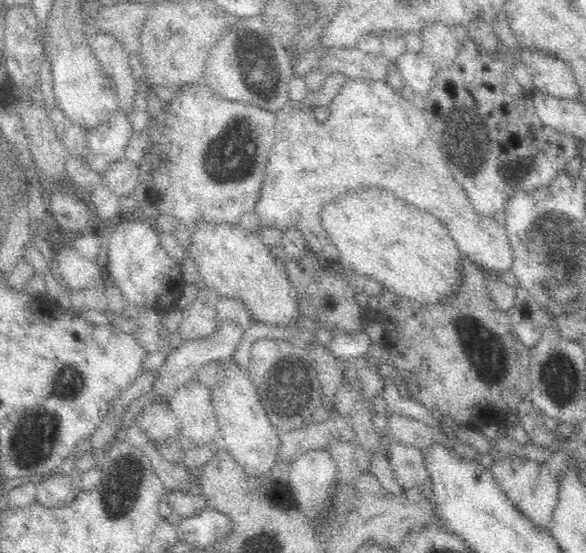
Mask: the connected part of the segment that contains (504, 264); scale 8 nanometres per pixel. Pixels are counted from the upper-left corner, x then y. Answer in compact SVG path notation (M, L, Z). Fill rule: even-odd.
M349 80L349 84L333 102L327 124L319 124L307 110L303 112L295 108L295 112L281 112L277 118L277 148L273 148L269 156L261 196L255 208L257 230L263 232L263 238L269 240L288 226L297 225L307 239L308 253L319 259L337 260L337 249L321 228L319 210L325 202L359 186L383 186L391 192L401 192L401 200L441 220L441 224L449 228L449 234L453 236L457 248L467 254L481 270L495 272L498 277L504 278L508 278L508 274L513 271L515 251L511 247L509 236L505 234L506 229L493 220L479 218L473 212L464 190L456 183L447 163L443 162L443 155L437 146L431 146L431 130L425 122L425 116L411 102L393 94L389 86L377 82L355 84Z

